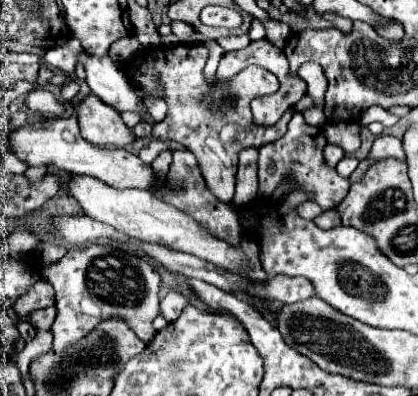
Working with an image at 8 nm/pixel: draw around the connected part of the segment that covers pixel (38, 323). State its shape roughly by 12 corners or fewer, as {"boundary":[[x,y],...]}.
{"boundary":[[53,306],[33,310],[29,324],[47,330],[55,320]]}

